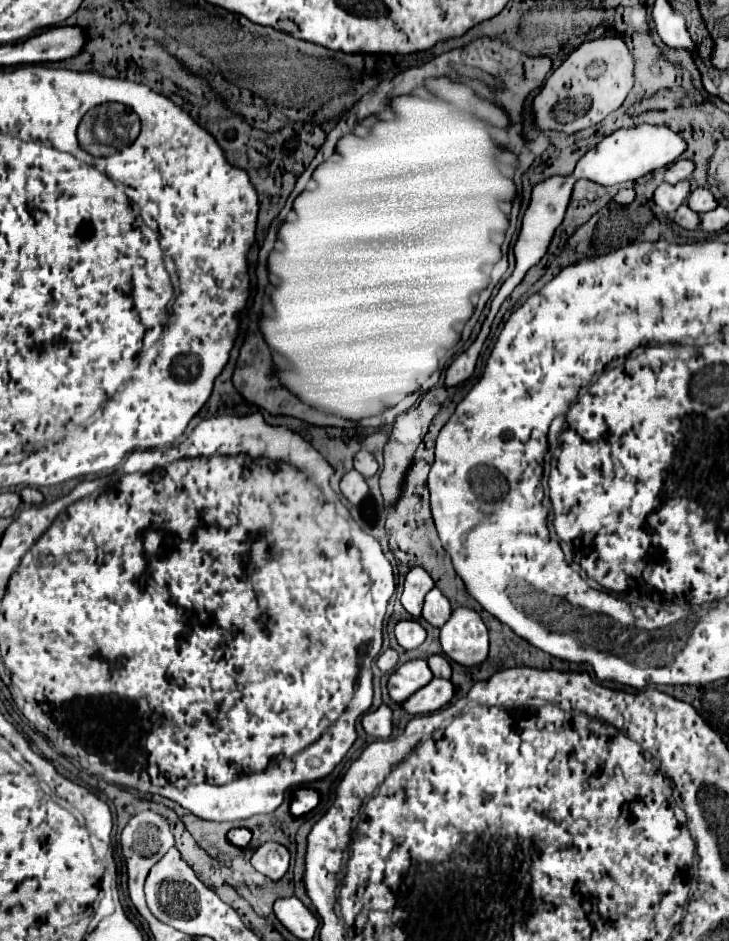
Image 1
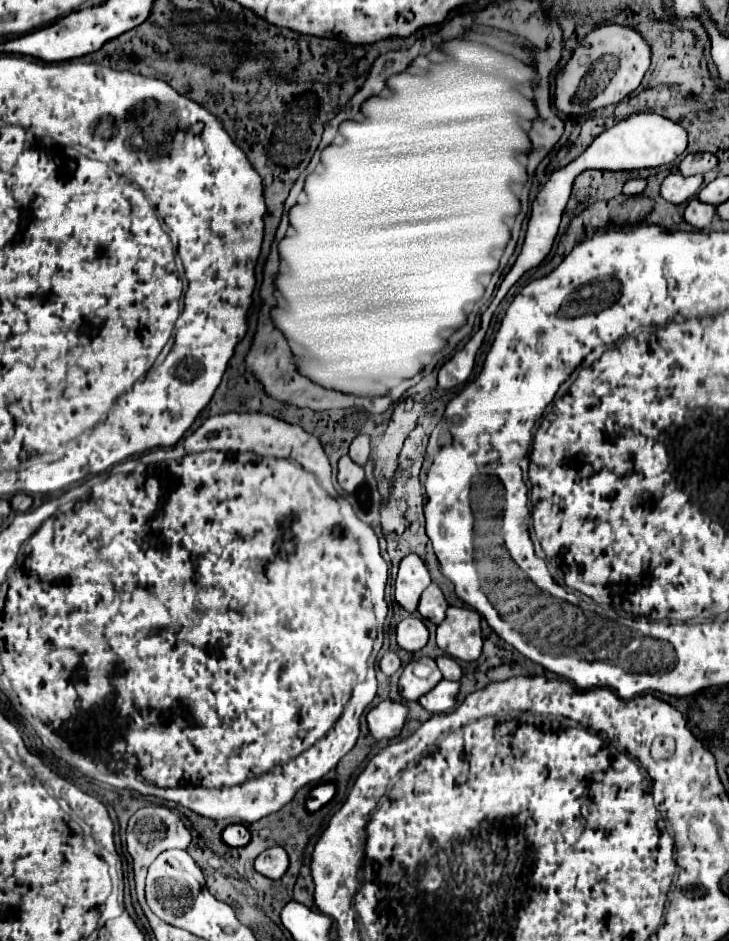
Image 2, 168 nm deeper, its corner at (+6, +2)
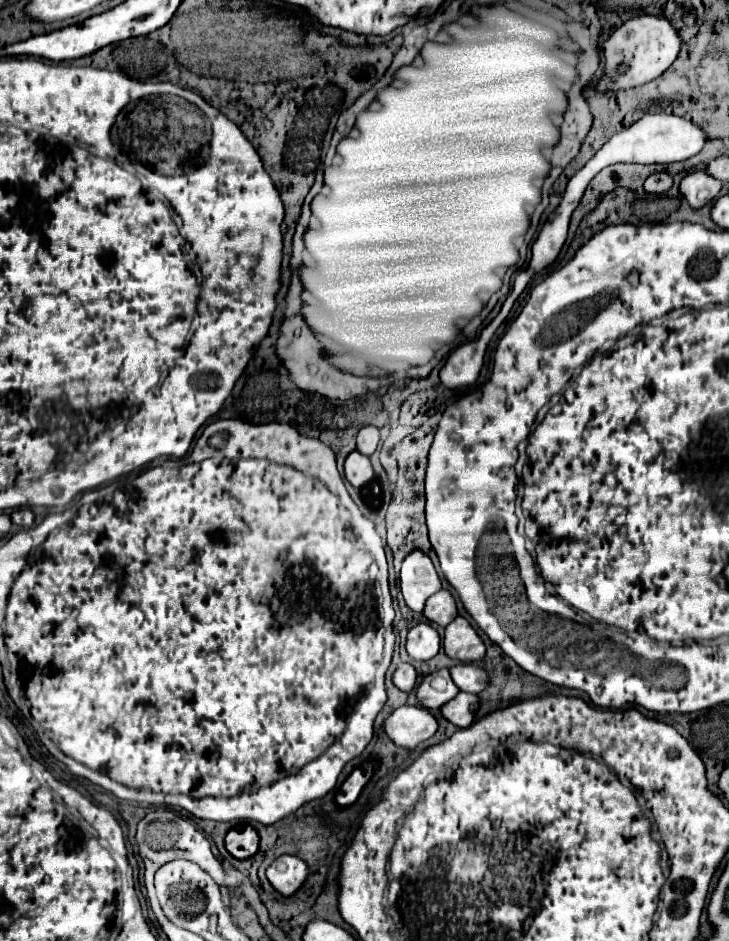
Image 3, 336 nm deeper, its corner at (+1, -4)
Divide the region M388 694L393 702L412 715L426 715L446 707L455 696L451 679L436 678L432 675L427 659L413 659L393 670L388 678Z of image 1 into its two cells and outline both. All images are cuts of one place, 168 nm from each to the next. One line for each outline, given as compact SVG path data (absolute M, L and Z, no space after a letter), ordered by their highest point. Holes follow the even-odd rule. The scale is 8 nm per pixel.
M427 659L409 660L390 674L387 683L389 697L393 702L401 704L434 678Z
M434 678L426 686L414 692L400 706L412 715L426 715L446 707L455 696L451 679Z

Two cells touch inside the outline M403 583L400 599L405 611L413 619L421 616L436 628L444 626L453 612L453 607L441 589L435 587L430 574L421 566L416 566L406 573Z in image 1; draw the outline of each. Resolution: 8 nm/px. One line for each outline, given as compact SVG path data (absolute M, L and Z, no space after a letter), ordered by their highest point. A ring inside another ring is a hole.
M416 566L406 573L403 583L402 606L413 619L417 619L421 616L426 594L435 587L434 580L424 568Z
M434 587L426 594L421 617L426 622L429 622L431 626L440 629L440 627L446 624L452 612L453 607L451 602L448 600L448 597L441 592L441 589Z

